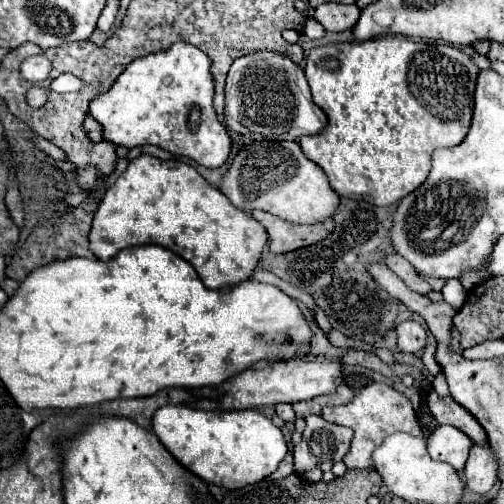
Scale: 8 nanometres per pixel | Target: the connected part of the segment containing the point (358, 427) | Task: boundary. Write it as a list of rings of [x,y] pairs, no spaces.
[[[373,382],[373,384],[367,384],[365,388],[361,388],[353,396],[353,400],[347,404],[325,406],[321,416],[333,424],[343,424],[343,426],[353,428],[355,436],[353,436],[349,452],[343,458],[343,462],[349,468],[373,468],[373,462],[371,462],[373,450],[385,440],[385,436],[389,436],[393,432],[407,432],[407,434],[423,436],[411,402],[401,392],[397,392],[393,386],[379,384],[379,382]]]

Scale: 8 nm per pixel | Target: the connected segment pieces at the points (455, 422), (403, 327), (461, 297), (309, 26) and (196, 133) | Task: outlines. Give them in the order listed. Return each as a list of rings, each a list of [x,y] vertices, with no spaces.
[[[431,392],[427,398],[427,406],[431,410],[431,414],[435,416],[435,420],[439,424],[449,424],[459,428],[461,432],[465,432],[475,444],[485,444],[487,442],[487,434],[481,428],[481,424],[475,422],[475,418],[463,410],[461,406],[457,406],[457,402],[453,402],[451,398],[439,398],[437,392]]]
[[[401,322],[397,328],[397,348],[405,354],[419,354],[427,346],[427,332],[417,322]]]
[[[449,280],[449,282],[443,286],[441,294],[443,294],[443,300],[445,300],[451,308],[455,308],[455,310],[459,310],[459,308],[465,304],[465,298],[467,298],[467,290],[461,286],[459,280]]]
[[[307,18],[305,28],[303,28],[303,34],[305,34],[307,38],[311,38],[311,40],[317,40],[317,38],[323,38],[325,28],[323,28],[319,22],[315,22],[313,18]]]
[[[177,42],[167,50],[133,60],[131,66],[117,78],[113,88],[105,94],[99,94],[89,104],[89,114],[103,126],[103,138],[113,144],[125,148],[155,144],[171,154],[187,156],[201,166],[219,168],[229,158],[233,140],[227,128],[217,120],[213,108],[213,88],[215,82],[211,74],[211,60],[199,48],[185,42]]]

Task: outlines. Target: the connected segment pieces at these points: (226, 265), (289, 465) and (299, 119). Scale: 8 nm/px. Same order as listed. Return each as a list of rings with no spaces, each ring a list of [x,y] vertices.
[[[139,156],[129,162],[127,170],[101,198],[93,216],[89,246],[99,260],[107,262],[123,248],[151,242],[191,262],[203,284],[217,290],[251,278],[267,244],[267,230],[247,212],[235,208],[193,166]]]
[[[289,452],[287,456],[285,456],[285,460],[279,464],[279,468],[271,474],[271,480],[281,480],[281,478],[285,478],[285,476],[289,476],[289,474],[293,474],[293,454]]]
[[[255,52],[241,56],[231,64],[225,84],[225,118],[239,120],[253,140],[299,140],[305,134],[317,134],[327,126],[327,116],[311,100],[309,84],[303,70],[289,58],[273,52]]]

